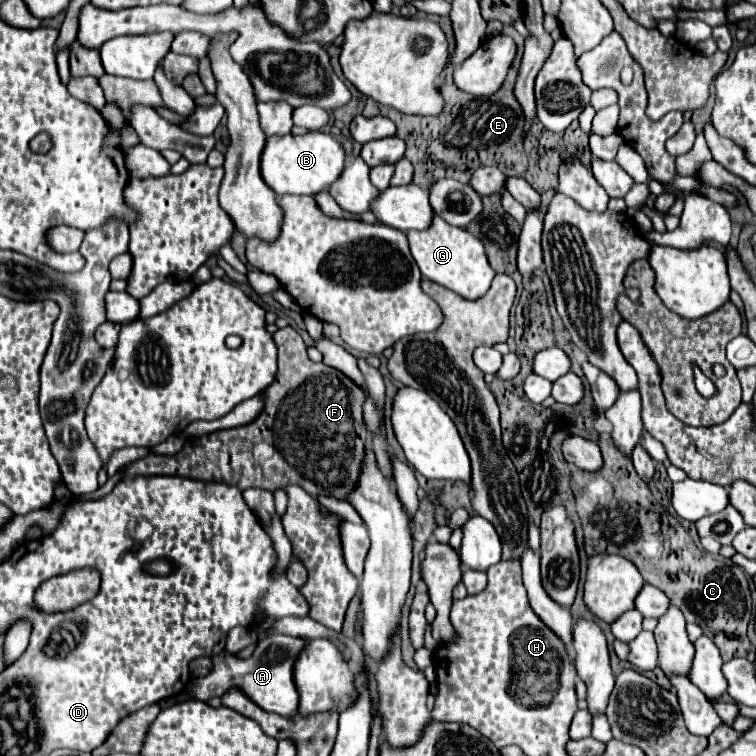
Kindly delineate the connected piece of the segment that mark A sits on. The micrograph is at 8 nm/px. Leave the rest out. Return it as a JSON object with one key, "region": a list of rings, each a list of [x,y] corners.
{"region":[[[269,636],[257,644],[257,650],[251,658],[239,660],[237,656],[229,652],[221,652],[219,656],[213,656],[213,672],[205,678],[197,678],[187,686],[187,696],[195,700],[211,700],[213,696],[223,696],[229,688],[237,686],[241,688],[253,702],[257,702],[263,710],[281,714],[285,718],[293,718],[299,710],[299,690],[295,686],[295,662],[305,650],[307,638],[295,638],[295,636]]]}

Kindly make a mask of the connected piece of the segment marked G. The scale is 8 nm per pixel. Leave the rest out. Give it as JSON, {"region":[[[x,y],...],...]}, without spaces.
{"region":[[[435,218],[435,224],[431,224],[431,228],[417,232],[411,230],[407,232],[409,238],[409,246],[411,246],[411,254],[415,258],[415,262],[419,264],[421,274],[427,280],[433,280],[457,294],[461,294],[467,300],[477,300],[481,296],[487,294],[487,290],[491,288],[491,282],[495,278],[495,270],[491,268],[487,254],[485,254],[485,246],[467,230],[457,228],[447,224],[443,218]]]}

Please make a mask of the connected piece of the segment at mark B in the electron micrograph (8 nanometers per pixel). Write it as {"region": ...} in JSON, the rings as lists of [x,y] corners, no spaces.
{"region":[[[309,132],[305,136],[287,134],[283,138],[273,136],[267,140],[267,148],[263,150],[263,162],[261,172],[263,180],[281,196],[281,194],[319,194],[327,192],[331,184],[341,176],[345,168],[345,150],[343,146],[325,132]]]}

